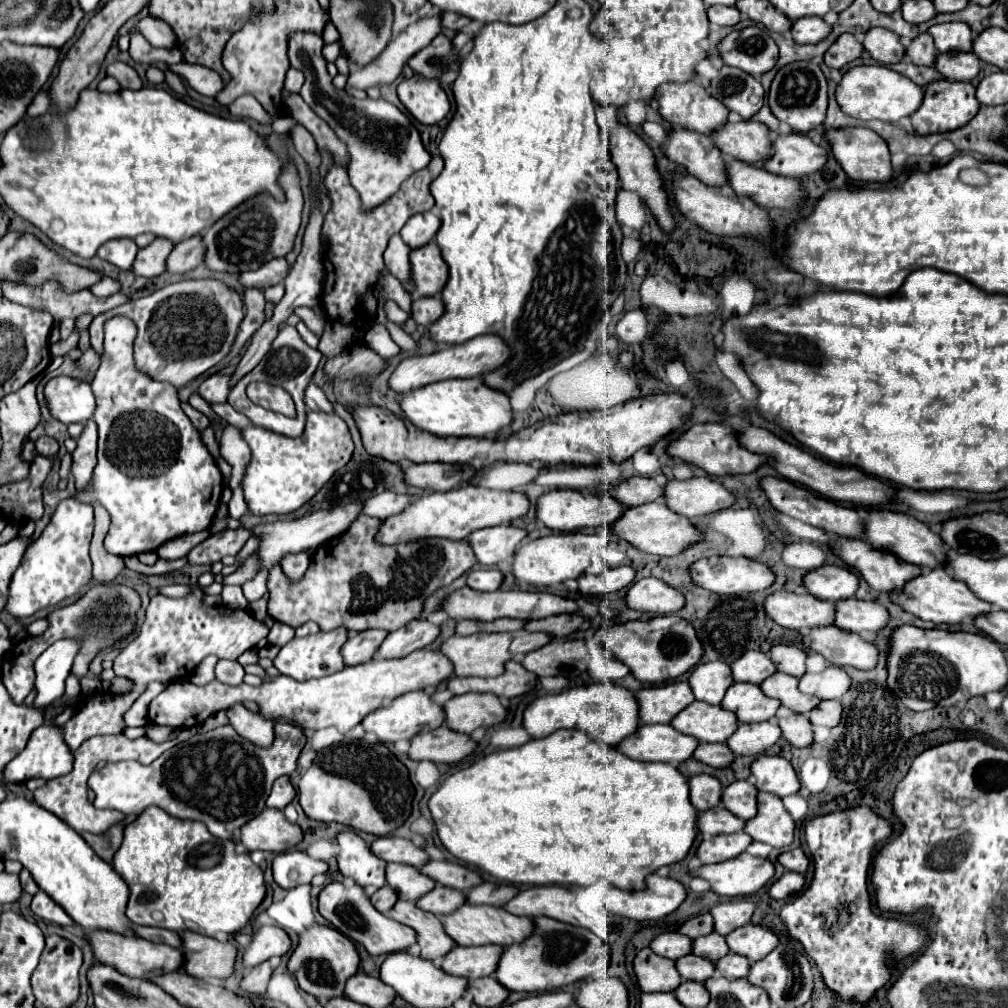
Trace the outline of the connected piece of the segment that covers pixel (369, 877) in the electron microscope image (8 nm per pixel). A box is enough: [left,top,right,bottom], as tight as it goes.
[336,831,386,887]

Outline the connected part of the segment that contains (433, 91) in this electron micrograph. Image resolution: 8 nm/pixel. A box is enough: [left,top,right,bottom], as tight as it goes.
[398,73,450,125]

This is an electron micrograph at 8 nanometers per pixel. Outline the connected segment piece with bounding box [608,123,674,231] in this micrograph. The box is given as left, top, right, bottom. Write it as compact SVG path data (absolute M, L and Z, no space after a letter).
M616 123L610 139L608 139L608 151L610 151L610 157L614 161L614 165L618 167L618 175L620 175L620 183L624 189L630 189L630 191L636 191L642 201L650 207L650 211L654 213L654 217L658 219L660 227L664 231L672 231L674 229L674 219L672 219L672 213L668 209L668 197L666 197L666 191L662 189L662 181L660 181L660 175L656 171L656 165L654 165L654 155L652 155L652 149L630 129L630 125L624 125L624 123Z

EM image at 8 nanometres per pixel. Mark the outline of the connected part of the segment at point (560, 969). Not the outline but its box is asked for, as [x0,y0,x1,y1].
[494,915,608,993]

